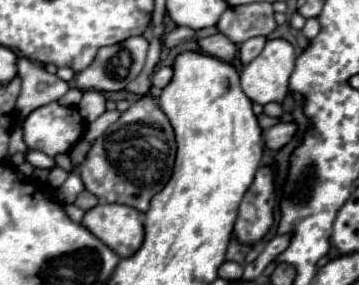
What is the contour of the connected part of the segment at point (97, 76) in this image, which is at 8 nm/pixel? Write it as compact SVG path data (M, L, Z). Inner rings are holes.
M130 36L124 42L100 48L94 62L86 70L76 74L76 88L80 88L82 92L86 90L122 92L142 72L146 62L146 50L148 50L148 40L144 36Z

